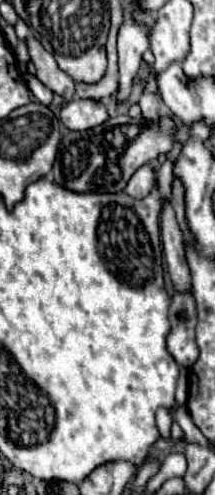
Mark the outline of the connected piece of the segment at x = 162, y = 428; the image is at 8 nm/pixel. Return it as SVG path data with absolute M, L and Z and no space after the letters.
M160 408L156 412L156 426L162 440L170 440L170 426L174 422L174 408Z

